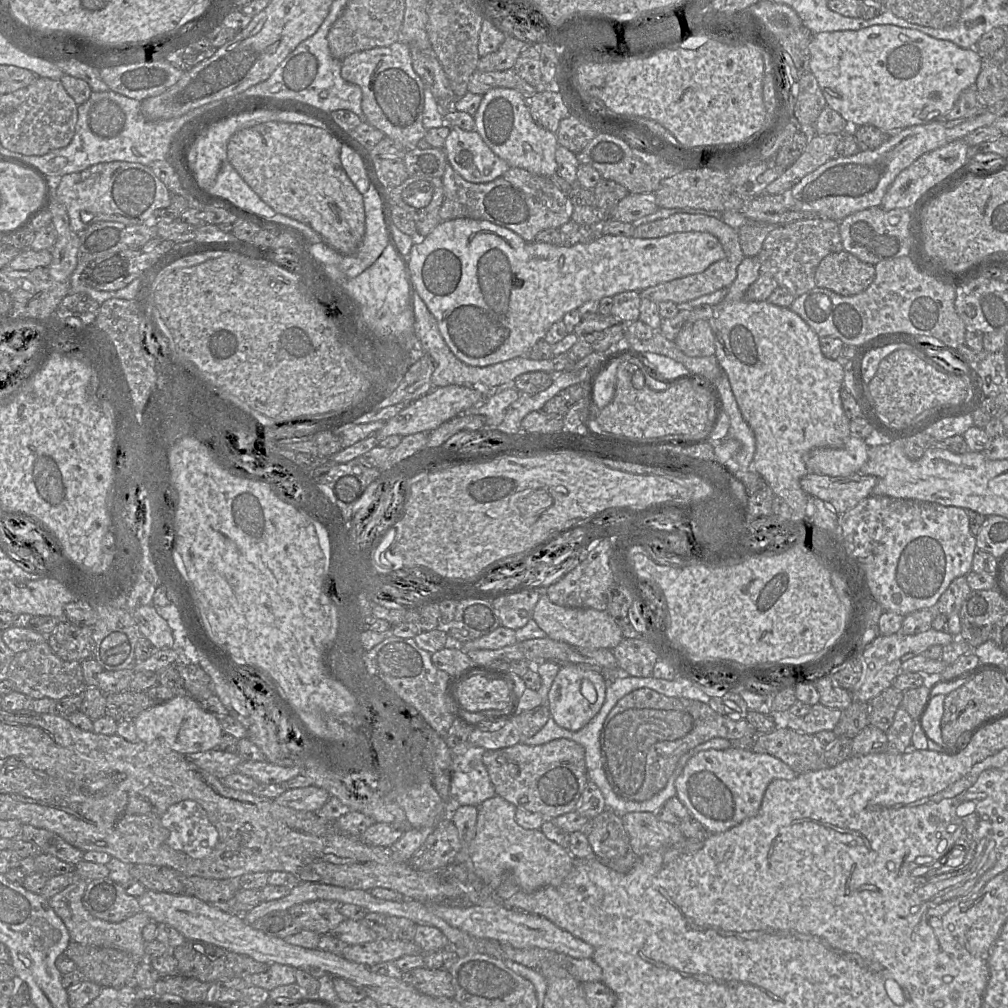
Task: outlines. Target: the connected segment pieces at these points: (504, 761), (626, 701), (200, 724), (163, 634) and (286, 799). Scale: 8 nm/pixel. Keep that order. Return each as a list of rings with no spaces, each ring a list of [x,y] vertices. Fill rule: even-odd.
[[[560,738],[541,745],[518,743],[497,750],[486,750],[483,763],[496,795],[546,819],[575,811],[589,781],[585,749],[573,740]]]
[[[640,688],[622,697],[609,712],[601,730],[602,766],[611,790],[621,799],[642,802],[651,799],[665,788],[680,758],[698,745],[713,738],[724,738],[729,741],[755,733],[754,728],[742,718],[730,718],[715,712],[708,704],[687,698],[668,697],[650,688]]]
[[[184,695],[155,703],[142,711],[134,723],[140,741],[164,741],[172,750],[185,756],[217,749],[224,734],[217,716],[205,711],[195,699]]]
[[[144,605],[133,612],[140,633],[148,639],[155,649],[171,649],[174,646],[172,631],[165,619],[152,605]]]
[[[317,786],[287,789],[274,801],[295,810],[317,812],[330,798],[330,794]]]

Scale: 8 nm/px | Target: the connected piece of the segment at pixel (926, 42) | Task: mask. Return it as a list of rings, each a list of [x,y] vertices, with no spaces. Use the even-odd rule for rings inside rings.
[[[889,24],[811,34],[809,52],[810,72],[815,76],[827,105],[838,112],[850,127],[873,125],[888,133],[943,120],[960,94],[976,83],[982,65],[982,57],[976,48],[964,49],[918,30]]]

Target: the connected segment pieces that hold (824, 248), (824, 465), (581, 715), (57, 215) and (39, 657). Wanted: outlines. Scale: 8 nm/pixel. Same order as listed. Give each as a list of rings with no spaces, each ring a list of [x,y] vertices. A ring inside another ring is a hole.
[[[810,218],[774,227],[764,240],[757,258],[760,273],[770,274],[779,287],[787,288],[797,298],[816,287],[815,272],[821,260],[842,250],[839,222]]]
[[[851,434],[840,448],[817,448],[811,451],[807,461],[808,473],[848,476],[860,471],[868,460],[868,453],[866,441]]]
[[[588,664],[560,665],[548,693],[548,708],[560,727],[578,731],[600,711],[606,697],[608,678],[603,671],[592,670],[592,666]]]
[[[55,198],[49,206],[49,212],[56,230],[56,241],[50,249],[52,261],[48,266],[49,273],[57,281],[69,281],[78,263],[78,234],[70,228],[66,209]]]
[[[48,642],[39,643],[29,650],[16,653],[7,672],[7,680],[13,684],[14,692],[22,693],[32,699],[51,698],[59,701],[68,696],[82,695],[87,689],[82,670],[82,661],[65,661],[58,657]]]

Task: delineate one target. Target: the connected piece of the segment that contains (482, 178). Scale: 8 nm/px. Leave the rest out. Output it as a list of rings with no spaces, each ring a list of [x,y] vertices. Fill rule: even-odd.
[[[450,129],[443,149],[448,163],[466,181],[488,183],[509,170],[509,164],[486,145],[476,130]]]

